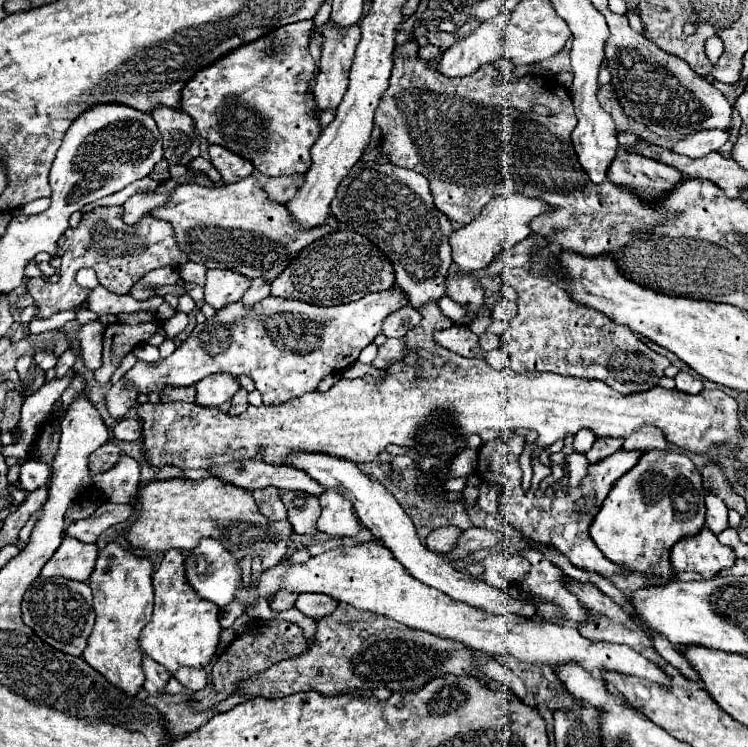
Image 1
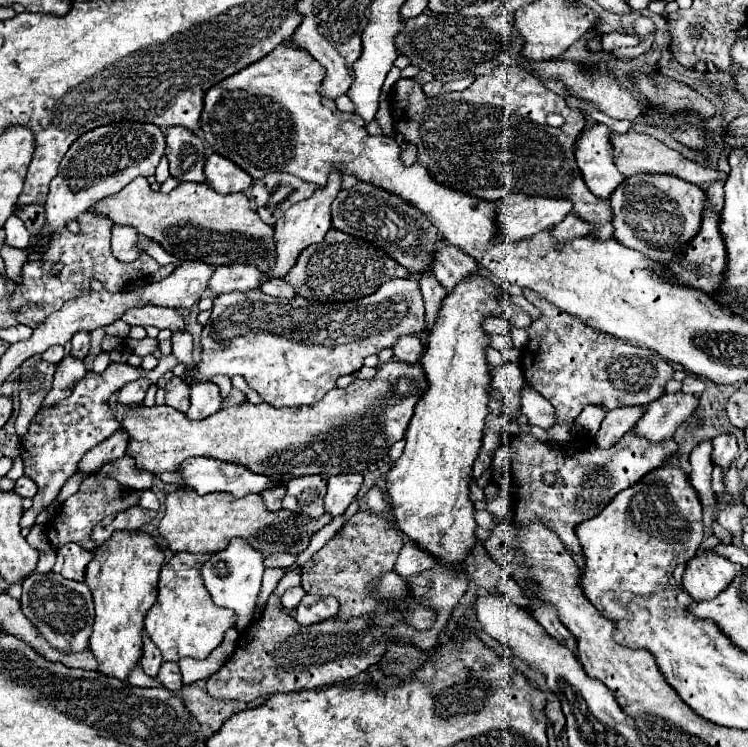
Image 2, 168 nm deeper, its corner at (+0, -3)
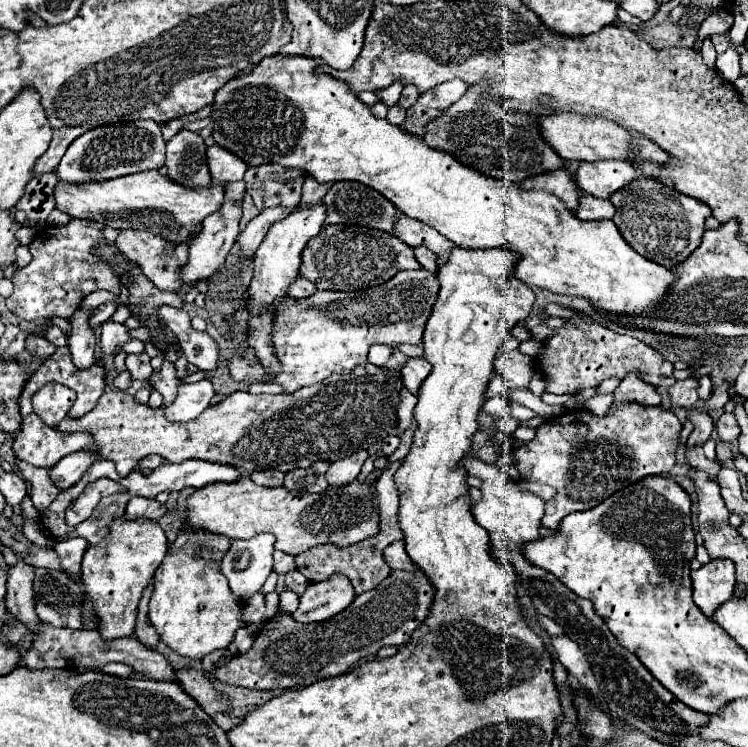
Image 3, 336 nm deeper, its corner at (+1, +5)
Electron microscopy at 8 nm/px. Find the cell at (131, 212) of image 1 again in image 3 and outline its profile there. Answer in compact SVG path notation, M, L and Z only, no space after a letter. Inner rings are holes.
M122 230L116 238L116 246L124 256L142 268L156 288L168 292L178 292L182 288L182 266L174 256L176 246L172 242L150 232Z

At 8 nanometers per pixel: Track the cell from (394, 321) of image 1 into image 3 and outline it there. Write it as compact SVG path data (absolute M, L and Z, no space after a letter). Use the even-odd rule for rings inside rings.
M408 358L406 366L402 366L402 380L404 386L412 392L418 394L422 382L426 380L426 376L432 372L432 366L428 364L428 360L424 358Z

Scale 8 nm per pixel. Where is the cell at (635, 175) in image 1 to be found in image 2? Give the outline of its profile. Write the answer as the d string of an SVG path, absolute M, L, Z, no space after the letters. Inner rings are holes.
M669 174L631 176L615 188L609 200L615 214L615 240L659 262L667 262L667 254L677 254L683 250L683 244L687 244L687 240L699 230L701 212L705 208L705 192L699 186Z

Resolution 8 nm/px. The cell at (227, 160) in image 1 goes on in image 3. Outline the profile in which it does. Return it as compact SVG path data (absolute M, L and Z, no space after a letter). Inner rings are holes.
M212 144L208 148L206 160L208 160L208 170L210 170L210 174L216 182L242 180L246 168L248 168L242 160L238 160L238 156L234 156L232 152L220 148L218 144Z

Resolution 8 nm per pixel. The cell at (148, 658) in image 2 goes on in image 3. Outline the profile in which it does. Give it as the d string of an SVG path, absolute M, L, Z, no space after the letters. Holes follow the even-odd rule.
M148 584L144 588L144 594L142 594L140 604L138 604L138 618L136 618L136 628L134 628L134 634L138 636L138 640L148 648L154 648L158 644L158 634L148 620L148 600L152 596L152 590L154 590L152 584Z

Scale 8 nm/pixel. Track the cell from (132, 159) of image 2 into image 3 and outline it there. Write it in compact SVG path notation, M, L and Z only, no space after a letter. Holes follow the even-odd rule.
M136 120L126 124L110 124L94 128L82 134L62 156L56 172L60 180L70 184L78 182L96 182L96 180L110 180L134 172L144 170L158 170L164 166L166 142L160 132L160 124L154 120Z

